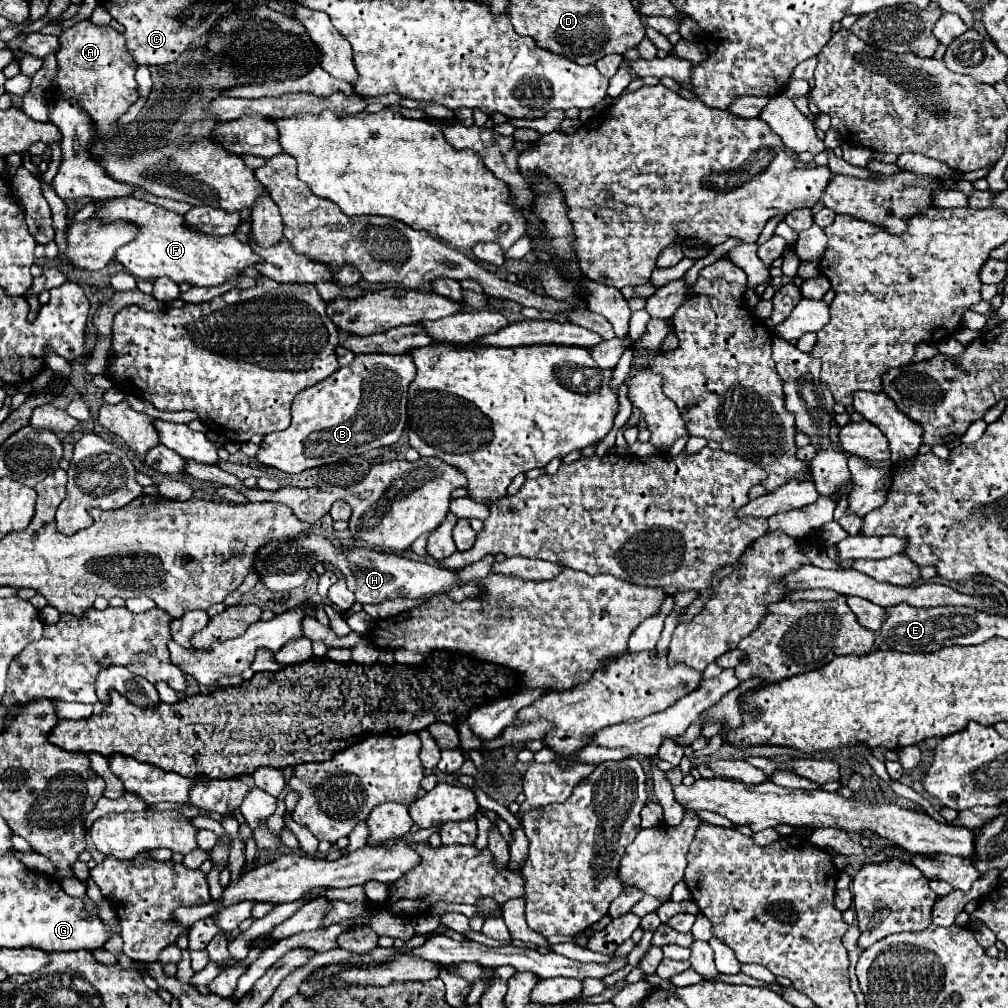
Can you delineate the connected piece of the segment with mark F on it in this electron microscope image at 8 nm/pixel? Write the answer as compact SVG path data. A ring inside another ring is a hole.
M119 197L107 201L101 209L95 211L95 217L105 223L127 219L139 225L139 235L135 241L119 247L115 259L139 279L159 279L163 275L171 277L175 283L189 283L191 287L217 287L225 281L237 279L247 267L261 263L263 259L251 249L251 245L241 243L235 235L227 237L207 237L191 231L183 223L183 215L167 211L159 205L137 201L131 197Z

